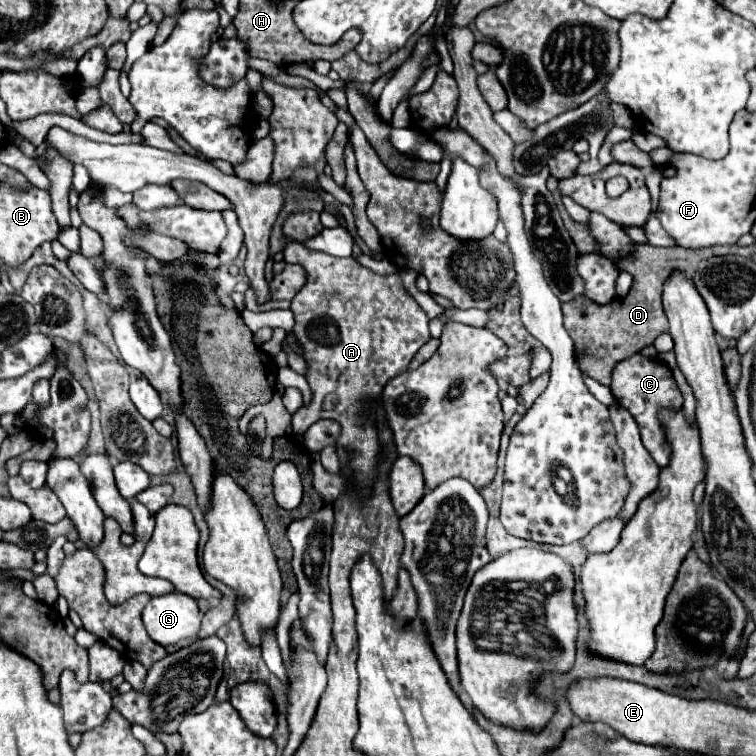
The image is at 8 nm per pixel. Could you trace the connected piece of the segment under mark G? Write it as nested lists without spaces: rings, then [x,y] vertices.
[[[181,592],[155,596],[143,608],[143,624],[147,634],[161,646],[182,643],[199,632],[197,600]]]

